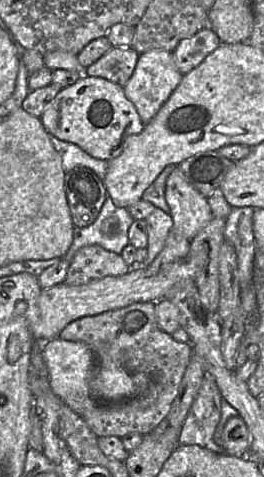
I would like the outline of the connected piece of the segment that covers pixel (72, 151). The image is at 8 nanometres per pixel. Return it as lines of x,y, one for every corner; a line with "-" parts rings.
48,133
48,136
53,147
61,156
64,172
69,172
76,167
86,167
94,171
96,175
104,181
108,161
94,158
77,145
59,140
52,134

